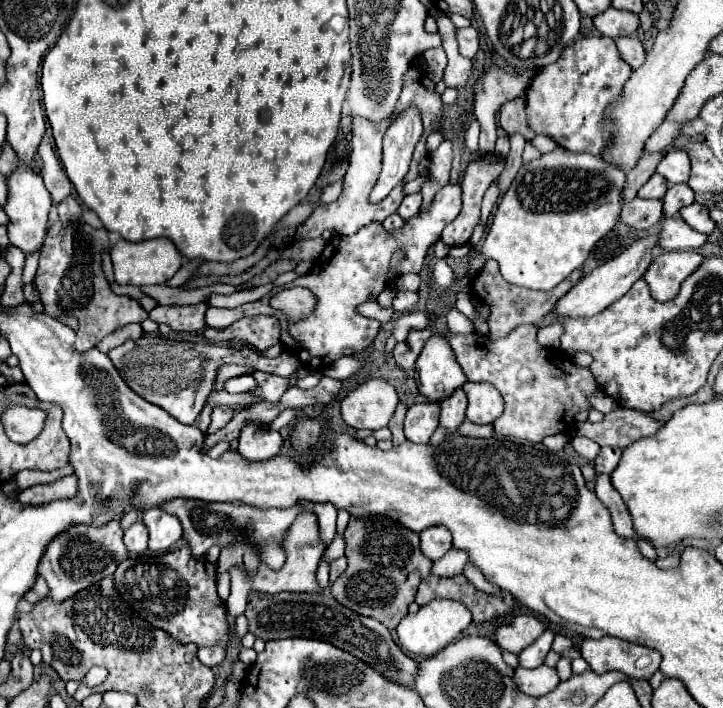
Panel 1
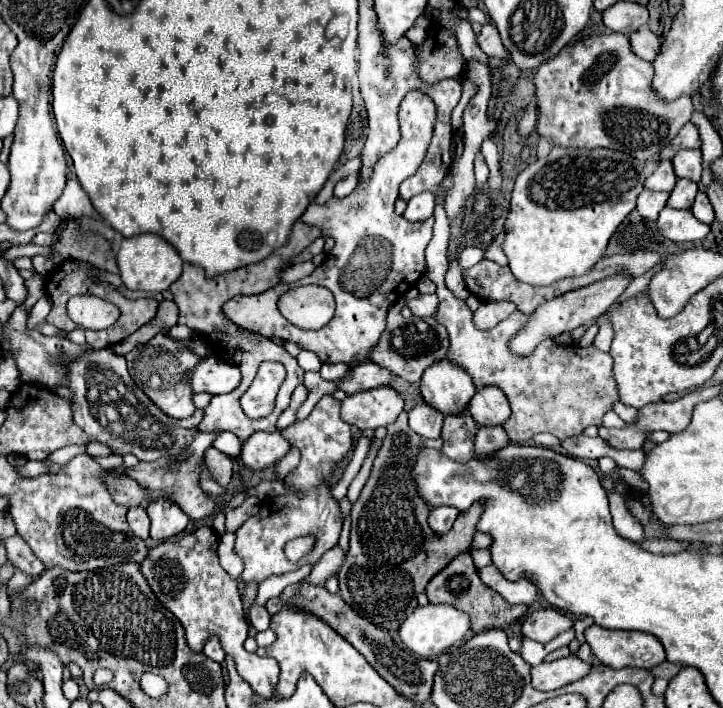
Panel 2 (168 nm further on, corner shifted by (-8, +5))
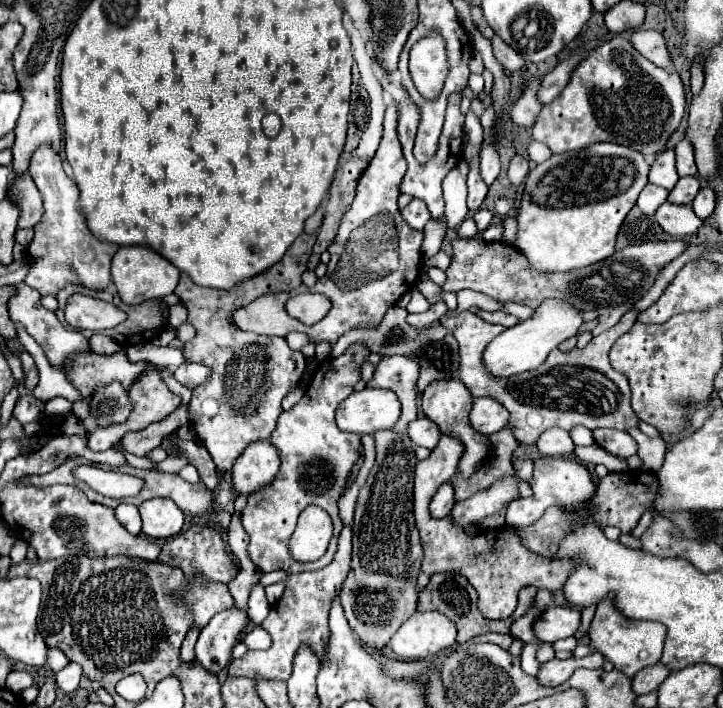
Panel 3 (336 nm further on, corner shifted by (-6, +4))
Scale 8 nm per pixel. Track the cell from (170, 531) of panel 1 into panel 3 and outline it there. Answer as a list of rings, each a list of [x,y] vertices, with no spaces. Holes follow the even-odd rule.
[[[150,499],[140,505],[142,533],[152,539],[168,539],[180,533],[184,513],[170,499]]]

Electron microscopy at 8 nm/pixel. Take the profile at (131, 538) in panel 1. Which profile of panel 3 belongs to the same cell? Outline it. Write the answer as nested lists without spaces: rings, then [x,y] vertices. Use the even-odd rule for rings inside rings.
[[[126,503],[118,505],[116,507],[116,517],[128,533],[138,535],[142,531],[142,519],[140,519],[140,511],[138,511],[136,505],[126,505]]]

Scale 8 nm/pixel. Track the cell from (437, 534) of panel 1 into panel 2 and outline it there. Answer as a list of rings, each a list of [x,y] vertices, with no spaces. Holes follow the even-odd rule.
[[[436,506],[436,510],[430,510],[428,524],[436,534],[446,534],[452,528],[456,516],[458,510],[454,506]]]

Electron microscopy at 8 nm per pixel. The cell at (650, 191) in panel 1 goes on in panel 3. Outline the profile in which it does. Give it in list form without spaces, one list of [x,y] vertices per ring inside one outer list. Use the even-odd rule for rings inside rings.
[[[668,149],[664,153],[660,153],[654,161],[654,165],[650,167],[650,183],[660,185],[664,189],[672,189],[676,185],[676,181],[680,179],[676,173],[676,165],[674,165],[674,151]]]

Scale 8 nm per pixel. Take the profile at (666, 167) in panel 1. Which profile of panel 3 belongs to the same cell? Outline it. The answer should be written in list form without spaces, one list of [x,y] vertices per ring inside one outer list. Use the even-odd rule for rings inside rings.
[[[682,139],[676,145],[674,151],[676,151],[676,169],[678,169],[678,175],[680,177],[696,175],[698,169],[696,169],[696,163],[694,163],[694,149],[690,147],[690,143],[686,143],[686,139]]]

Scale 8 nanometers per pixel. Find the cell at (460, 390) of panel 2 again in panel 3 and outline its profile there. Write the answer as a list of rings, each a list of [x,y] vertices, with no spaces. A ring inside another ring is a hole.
[[[438,379],[434,383],[430,383],[424,393],[422,393],[422,411],[428,419],[432,419],[442,433],[454,435],[456,439],[460,439],[466,447],[466,455],[462,455],[462,463],[458,465],[458,473],[460,475],[472,475],[474,467],[478,467],[478,463],[482,463],[482,459],[486,457],[488,445],[486,445],[486,437],[478,431],[472,429],[470,425],[470,409],[472,409],[472,395],[466,389],[466,385],[458,379]]]

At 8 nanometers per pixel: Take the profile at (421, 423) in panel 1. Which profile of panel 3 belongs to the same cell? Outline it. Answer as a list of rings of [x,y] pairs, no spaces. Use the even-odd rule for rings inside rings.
[[[418,417],[408,425],[408,435],[416,445],[434,449],[438,439],[440,439],[440,431],[438,425],[434,421],[430,421],[428,417]]]

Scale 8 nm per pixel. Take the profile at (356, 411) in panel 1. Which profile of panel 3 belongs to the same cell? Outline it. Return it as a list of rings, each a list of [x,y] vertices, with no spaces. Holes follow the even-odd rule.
[[[362,389],[352,393],[336,409],[336,423],[350,433],[376,433],[378,429],[392,429],[400,417],[400,403],[390,389]]]

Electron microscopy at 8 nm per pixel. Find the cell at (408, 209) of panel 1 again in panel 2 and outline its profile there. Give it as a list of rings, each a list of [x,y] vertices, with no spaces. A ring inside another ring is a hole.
[[[422,192],[422,194],[418,194],[418,196],[408,200],[408,208],[404,210],[404,218],[410,220],[410,222],[426,220],[426,218],[432,216],[434,206],[436,206],[436,202],[434,202],[432,194],[430,192]]]

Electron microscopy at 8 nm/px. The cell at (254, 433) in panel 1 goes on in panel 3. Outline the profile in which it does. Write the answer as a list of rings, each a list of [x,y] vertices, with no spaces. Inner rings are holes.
[[[254,441],[236,459],[232,467],[232,483],[236,493],[254,493],[268,485],[280,467],[280,451],[270,441]]]

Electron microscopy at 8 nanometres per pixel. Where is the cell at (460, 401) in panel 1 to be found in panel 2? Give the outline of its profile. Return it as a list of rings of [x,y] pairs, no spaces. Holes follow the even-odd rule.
[[[466,410],[460,416],[446,416],[442,428],[442,454],[456,462],[468,462],[474,456],[474,434],[476,422],[472,420],[470,412]]]

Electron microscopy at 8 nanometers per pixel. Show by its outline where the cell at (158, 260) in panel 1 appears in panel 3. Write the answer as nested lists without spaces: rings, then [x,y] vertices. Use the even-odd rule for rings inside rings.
[[[122,245],[112,259],[112,281],[118,289],[120,299],[130,305],[138,305],[146,299],[162,299],[170,295],[178,285],[178,277],[180,271],[170,261],[166,261],[160,253],[156,253],[146,245],[130,245],[130,247]]]

